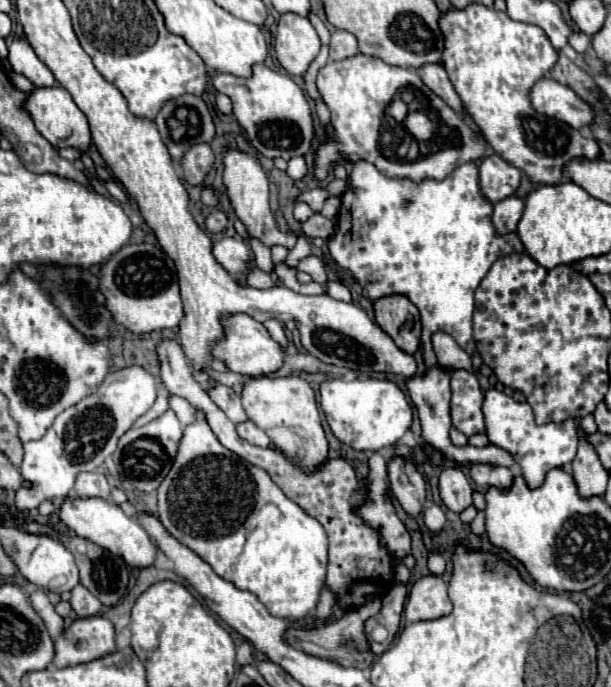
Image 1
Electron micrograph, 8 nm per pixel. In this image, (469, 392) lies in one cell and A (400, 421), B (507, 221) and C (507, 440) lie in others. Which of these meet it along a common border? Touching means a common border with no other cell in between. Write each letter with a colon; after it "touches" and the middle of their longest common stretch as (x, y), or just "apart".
A: apart
B: apart
C: touches (483, 413)

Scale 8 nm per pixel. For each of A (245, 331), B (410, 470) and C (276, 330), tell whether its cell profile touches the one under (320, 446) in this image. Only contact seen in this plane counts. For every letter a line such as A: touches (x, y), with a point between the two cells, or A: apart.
A: touches (259, 376)
B: apart
C: apart

